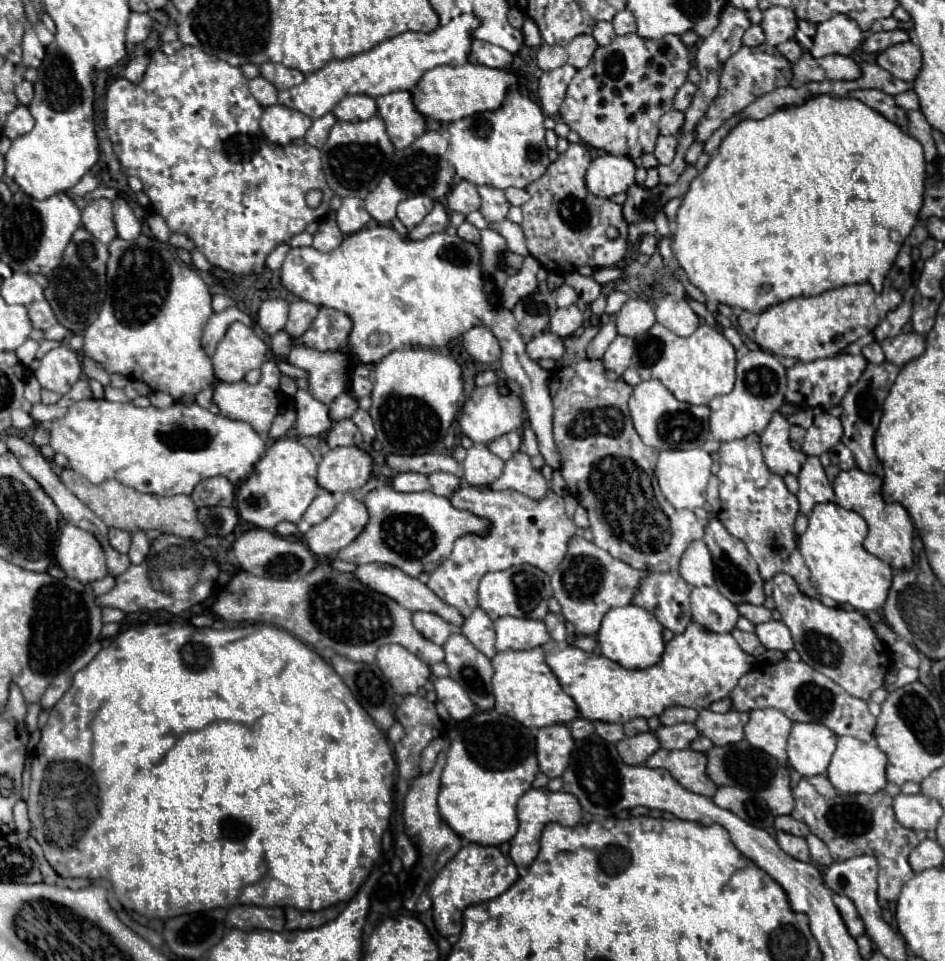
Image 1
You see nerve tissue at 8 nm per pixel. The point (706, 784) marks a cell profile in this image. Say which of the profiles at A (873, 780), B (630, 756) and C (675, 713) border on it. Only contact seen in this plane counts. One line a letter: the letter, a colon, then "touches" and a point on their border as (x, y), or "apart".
A: apart
B: touches (651, 754)
C: apart

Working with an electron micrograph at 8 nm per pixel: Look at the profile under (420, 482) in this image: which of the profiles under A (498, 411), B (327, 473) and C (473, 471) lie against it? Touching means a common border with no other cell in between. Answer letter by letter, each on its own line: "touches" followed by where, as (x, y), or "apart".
A: apart
B: apart
C: apart

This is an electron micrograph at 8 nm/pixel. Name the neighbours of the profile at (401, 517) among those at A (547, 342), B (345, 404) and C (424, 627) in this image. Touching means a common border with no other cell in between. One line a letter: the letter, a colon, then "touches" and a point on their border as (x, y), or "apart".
A: apart
B: apart
C: apart

